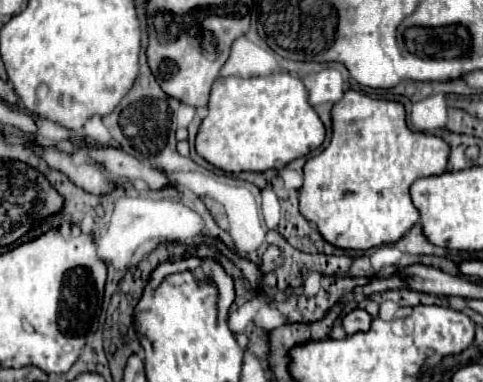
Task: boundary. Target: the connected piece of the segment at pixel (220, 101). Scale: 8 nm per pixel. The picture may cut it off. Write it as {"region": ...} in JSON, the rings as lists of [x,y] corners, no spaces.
{"region":[[[289,73],[247,79],[217,77],[207,109],[209,115],[201,123],[195,149],[211,165],[227,173],[283,169],[325,141],[323,121],[309,105],[303,81]]]}

